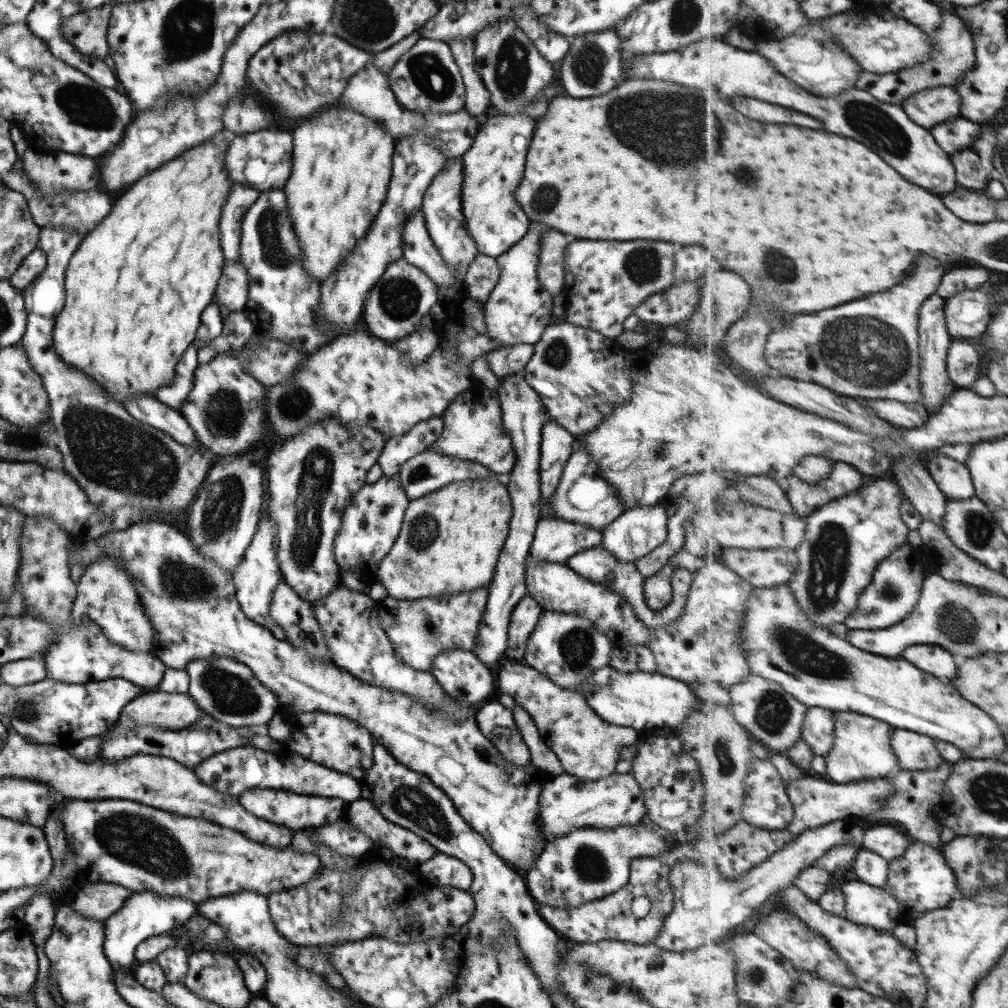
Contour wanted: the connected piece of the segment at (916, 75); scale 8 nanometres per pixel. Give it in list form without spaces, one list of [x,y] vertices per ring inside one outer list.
[[[954,8],[945,9],[944,24],[933,34],[936,54],[934,54],[932,60],[918,64],[914,68],[906,68],[899,74],[882,75],[865,71],[856,87],[872,92],[876,98],[884,102],[897,105],[902,105],[907,98],[922,92],[922,90],[928,90],[928,88],[952,86],[957,89],[961,81],[965,80],[967,72],[972,72],[976,68],[979,56],[976,53],[976,39],[974,39],[973,31],[967,25],[967,22],[954,12],[956,12]]]

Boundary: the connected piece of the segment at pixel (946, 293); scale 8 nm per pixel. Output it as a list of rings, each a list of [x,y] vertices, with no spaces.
[[[973,263],[959,265],[948,269],[940,288],[938,296],[949,299],[968,289],[978,289],[988,281],[987,271],[977,268]]]

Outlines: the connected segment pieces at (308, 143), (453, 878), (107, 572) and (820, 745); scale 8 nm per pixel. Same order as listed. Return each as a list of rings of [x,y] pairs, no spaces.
[[[342,105],[298,124],[292,136],[292,168],[282,190],[300,241],[302,267],[322,282],[367,235],[384,204],[396,140],[374,118]]]
[[[436,853],[434,857],[418,865],[420,876],[424,883],[431,886],[452,886],[469,891],[473,881],[471,868],[459,858]]]
[[[101,557],[86,566],[77,585],[77,597],[72,610],[72,617],[79,621],[81,614],[87,614],[100,628],[101,632],[112,642],[122,645],[130,651],[150,651],[154,646],[154,626],[146,616],[146,608],[136,594],[132,578],[119,561]]]
[[[810,708],[806,721],[804,739],[812,745],[818,756],[828,756],[835,747],[837,714],[835,710]]]

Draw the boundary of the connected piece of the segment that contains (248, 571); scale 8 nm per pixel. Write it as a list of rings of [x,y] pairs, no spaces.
[[[264,509],[261,513],[261,520],[258,522],[257,531],[254,533],[253,540],[248,545],[243,558],[240,560],[238,566],[236,566],[236,571],[232,575],[233,583],[236,587],[235,595],[242,612],[250,620],[270,630],[278,640],[286,640],[284,628],[270,616],[272,593],[274,593],[274,589],[278,588],[278,584],[284,582],[282,570],[280,570],[275,556],[276,544],[274,544],[274,535],[276,535],[274,520],[270,518],[270,512]]]

